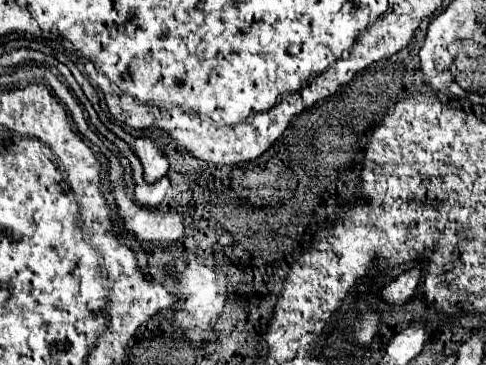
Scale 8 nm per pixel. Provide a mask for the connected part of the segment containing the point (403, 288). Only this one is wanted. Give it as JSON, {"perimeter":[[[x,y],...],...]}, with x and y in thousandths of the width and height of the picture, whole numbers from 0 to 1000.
{"perimeter":[[[848,732],[786,792],[786,819],[802,836],[831,830],[852,808],[852,797],[860,786],[860,770],[864,770],[864,732]]]}

